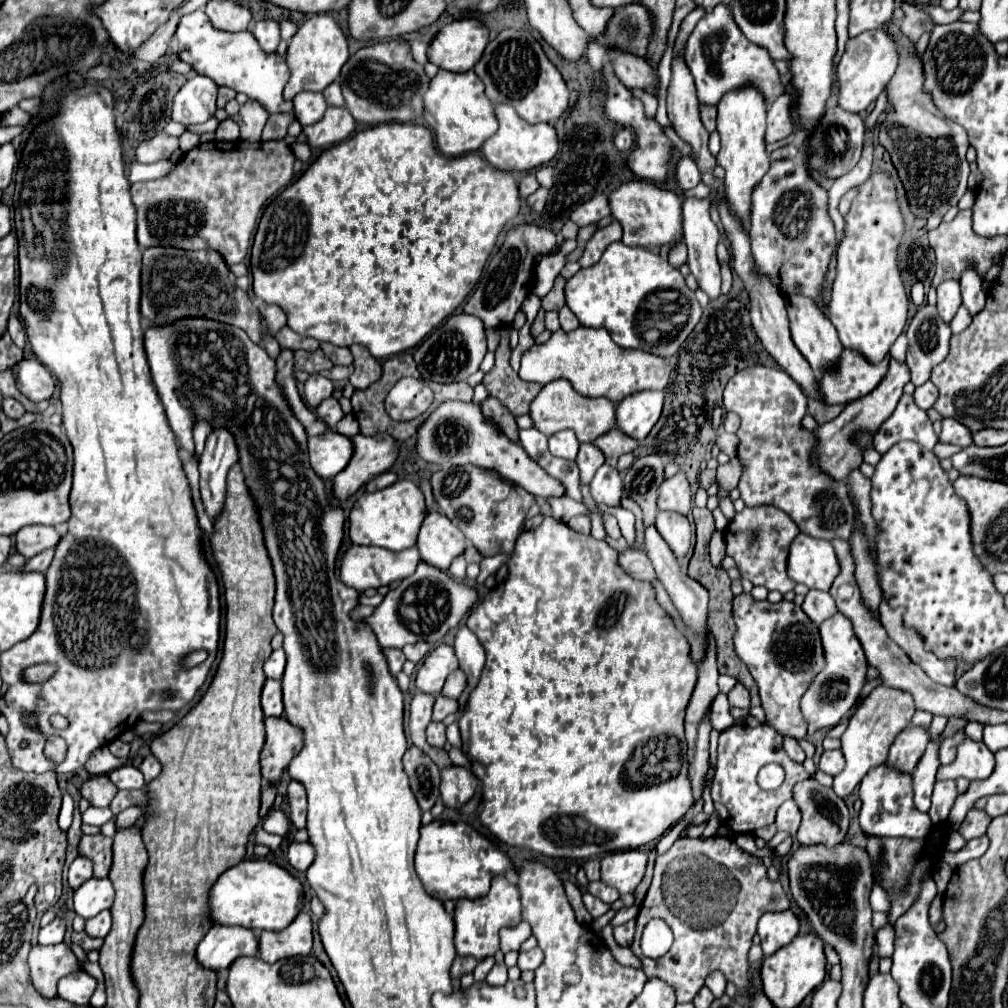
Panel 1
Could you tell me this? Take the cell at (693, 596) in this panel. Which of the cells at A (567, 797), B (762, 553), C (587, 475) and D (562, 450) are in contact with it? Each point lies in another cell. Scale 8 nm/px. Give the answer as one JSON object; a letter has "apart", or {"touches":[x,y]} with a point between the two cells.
{"A":{"touches":[689,646]},"B":"apart","C":"apart","D":"apart"}

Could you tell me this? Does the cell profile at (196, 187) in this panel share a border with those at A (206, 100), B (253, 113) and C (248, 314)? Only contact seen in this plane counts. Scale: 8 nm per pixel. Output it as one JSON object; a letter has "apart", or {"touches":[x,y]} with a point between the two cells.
{"A":"apart","B":{"touches":[248,142]},"C":{"touches":[188,249]}}

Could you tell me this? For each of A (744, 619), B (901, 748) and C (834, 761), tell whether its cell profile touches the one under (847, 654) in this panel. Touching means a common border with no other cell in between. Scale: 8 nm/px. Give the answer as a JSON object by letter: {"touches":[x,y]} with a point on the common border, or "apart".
{"A":{"touches":[815,677]},"B":"apart","C":"apart"}

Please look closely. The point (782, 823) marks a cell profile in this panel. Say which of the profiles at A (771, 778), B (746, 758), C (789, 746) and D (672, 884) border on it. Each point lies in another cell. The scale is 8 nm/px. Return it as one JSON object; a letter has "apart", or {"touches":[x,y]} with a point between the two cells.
{"A":"apart","B":{"touches":[779,807]},"C":"apart","D":"apart"}

